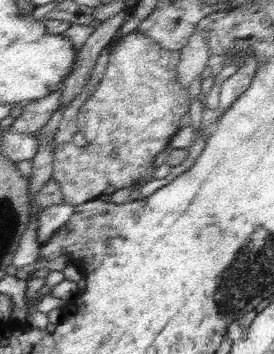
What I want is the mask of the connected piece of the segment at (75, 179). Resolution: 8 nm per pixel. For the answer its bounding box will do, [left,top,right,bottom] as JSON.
[52,31,191,206]

